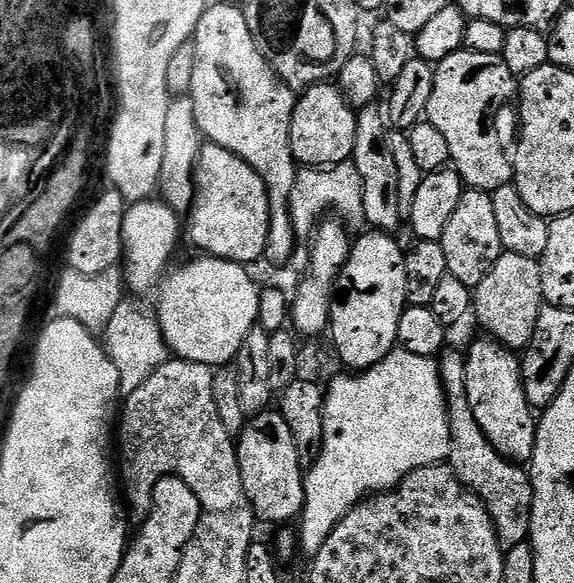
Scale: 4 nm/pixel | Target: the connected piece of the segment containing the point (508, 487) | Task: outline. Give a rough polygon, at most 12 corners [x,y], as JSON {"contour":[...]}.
{"contour":[[464,350],[437,359],[447,463],[508,549],[528,540],[533,482],[487,441],[467,401]]}

